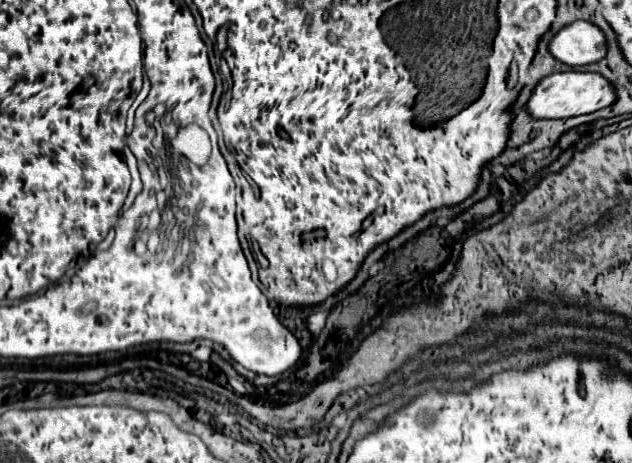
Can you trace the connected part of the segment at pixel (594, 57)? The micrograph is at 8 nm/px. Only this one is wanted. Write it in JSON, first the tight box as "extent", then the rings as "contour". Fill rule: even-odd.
{"extent":[549,20,607,66],"contour":[[[585,20],[563,26],[549,42],[549,54],[567,66],[599,62],[607,52],[603,32]]]}

